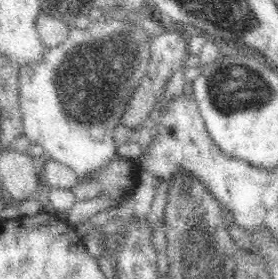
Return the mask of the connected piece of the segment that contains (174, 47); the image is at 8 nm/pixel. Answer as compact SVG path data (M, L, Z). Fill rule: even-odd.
M181 31L169 32L165 34L154 34L148 38L149 60L147 61L145 74L136 84L134 91L131 93L127 106L119 119L119 124L125 128L133 130L148 124L147 114L153 110L153 104L157 100L157 95L166 80L169 80L176 70L183 67L183 61L189 55L188 37Z

